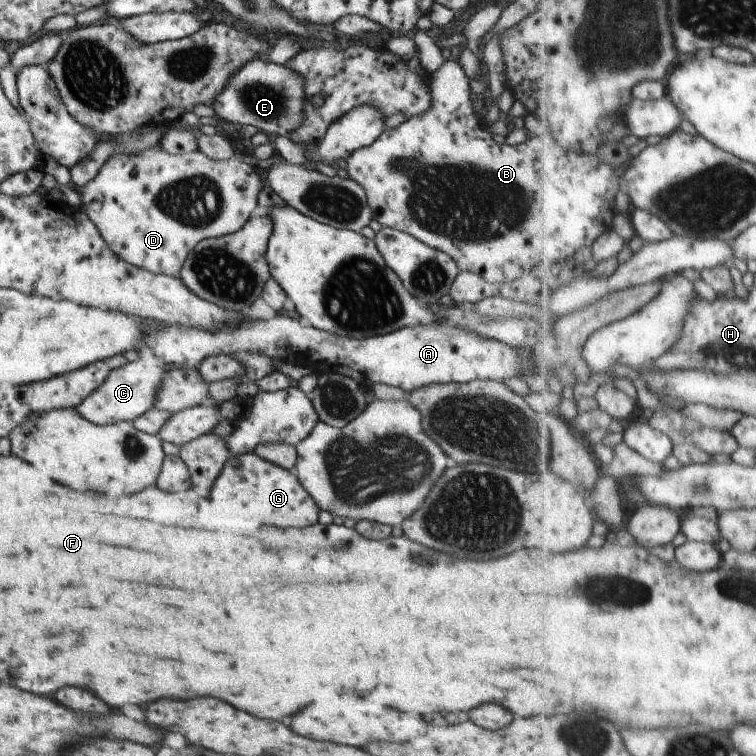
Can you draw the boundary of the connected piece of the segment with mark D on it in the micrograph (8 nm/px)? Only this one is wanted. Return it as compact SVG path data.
M147 149L141 153L113 153L109 155L105 162L97 169L95 176L86 184L83 185L80 192L78 192L81 208L87 215L87 218L95 225L97 232L101 235L103 242L107 248L120 259L132 264L133 266L148 270L152 273L163 273L166 275L178 278L178 272L182 265L186 254L199 242L201 239L209 237L222 237L223 235L239 230L244 222L247 222L255 212L257 212L257 194L267 184L253 167L236 159L235 156L224 161L214 161L201 154L198 150L192 153L185 153L180 155L170 155L159 149Z

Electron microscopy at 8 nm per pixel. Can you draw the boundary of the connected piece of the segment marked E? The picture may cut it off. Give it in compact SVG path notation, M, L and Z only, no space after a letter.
M255 54L255 57L246 60L226 80L210 107L215 118L231 122L236 128L249 124L265 134L286 136L304 122L305 103L303 77L294 73L287 65L261 60Z

